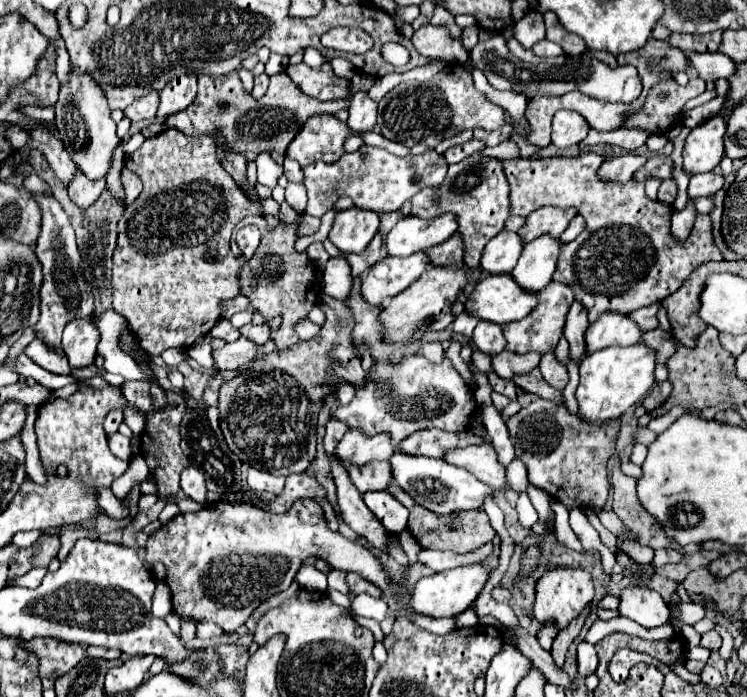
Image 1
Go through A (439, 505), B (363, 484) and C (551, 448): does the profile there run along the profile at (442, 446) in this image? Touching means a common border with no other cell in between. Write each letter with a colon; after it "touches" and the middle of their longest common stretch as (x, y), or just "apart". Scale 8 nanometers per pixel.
A: touches (418, 455)
B: apart
C: apart

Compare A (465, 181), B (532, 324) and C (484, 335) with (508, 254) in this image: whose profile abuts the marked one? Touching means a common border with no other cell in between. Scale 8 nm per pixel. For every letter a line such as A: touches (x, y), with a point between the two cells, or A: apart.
A: touches (485, 245)
B: apart
C: apart

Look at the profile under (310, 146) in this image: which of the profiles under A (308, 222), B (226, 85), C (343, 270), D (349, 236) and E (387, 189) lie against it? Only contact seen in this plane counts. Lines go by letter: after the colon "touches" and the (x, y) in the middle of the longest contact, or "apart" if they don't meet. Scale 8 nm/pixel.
A: apart
B: touches (302, 124)
C: apart
D: apart
E: touches (325, 162)

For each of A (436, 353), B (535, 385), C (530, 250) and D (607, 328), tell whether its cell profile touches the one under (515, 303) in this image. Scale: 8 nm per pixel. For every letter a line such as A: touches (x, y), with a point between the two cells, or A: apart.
A: apart
B: apart
C: touches (520, 286)
D: apart

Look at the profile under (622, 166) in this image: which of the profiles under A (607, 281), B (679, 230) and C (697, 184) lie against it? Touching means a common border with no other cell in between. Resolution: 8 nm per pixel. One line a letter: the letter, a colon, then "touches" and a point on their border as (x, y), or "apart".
A: touches (609, 179)
B: apart
C: apart

